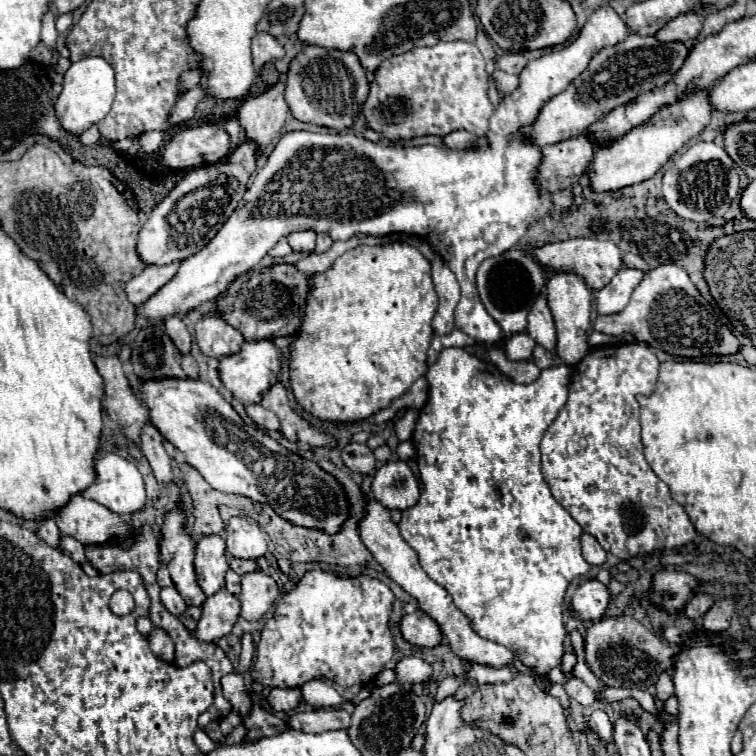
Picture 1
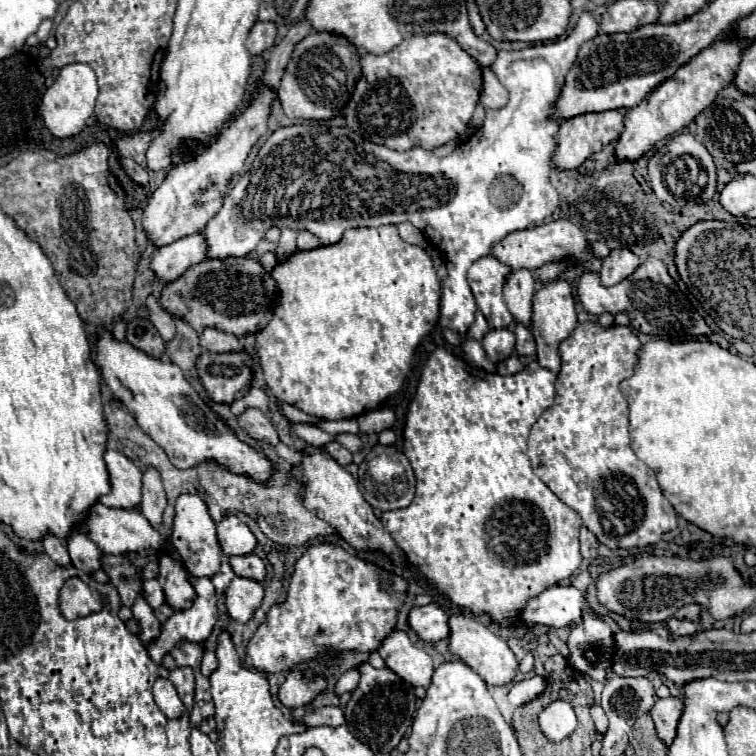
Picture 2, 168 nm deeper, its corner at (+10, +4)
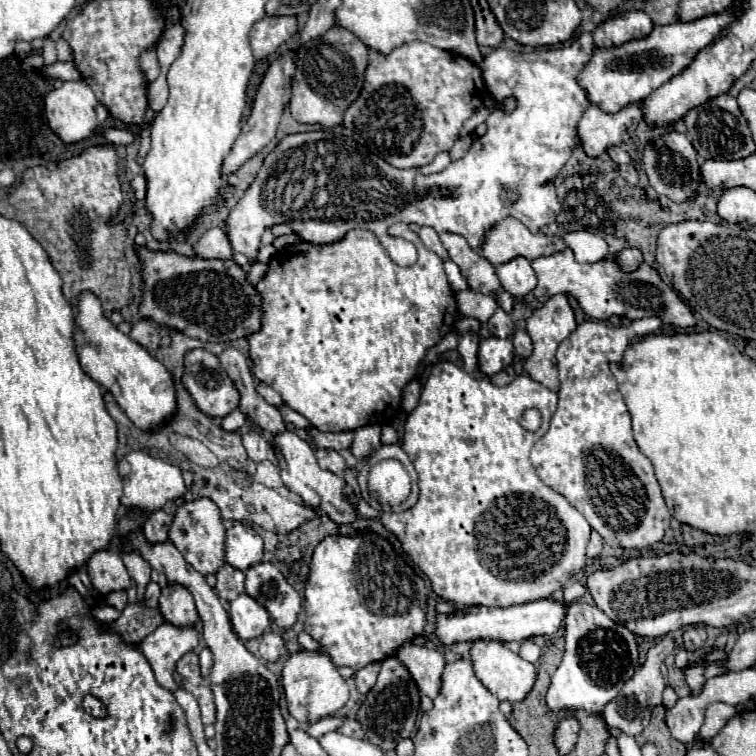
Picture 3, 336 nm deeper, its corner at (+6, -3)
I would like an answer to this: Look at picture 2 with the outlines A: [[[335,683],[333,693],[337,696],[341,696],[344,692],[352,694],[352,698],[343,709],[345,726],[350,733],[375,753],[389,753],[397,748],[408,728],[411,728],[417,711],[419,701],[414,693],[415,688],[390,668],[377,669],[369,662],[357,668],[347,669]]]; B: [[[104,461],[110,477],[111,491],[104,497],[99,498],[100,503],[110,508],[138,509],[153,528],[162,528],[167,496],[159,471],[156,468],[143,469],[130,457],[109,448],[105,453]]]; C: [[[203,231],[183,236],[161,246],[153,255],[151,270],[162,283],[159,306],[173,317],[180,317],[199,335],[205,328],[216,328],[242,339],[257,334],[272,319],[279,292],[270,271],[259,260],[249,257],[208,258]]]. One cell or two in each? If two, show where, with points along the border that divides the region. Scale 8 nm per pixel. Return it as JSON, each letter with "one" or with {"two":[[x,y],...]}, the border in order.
{"A":{"two":[[360,667],[359,681],[350,692]]},"B":{"two":[[143,469],[141,500],[138,508]]},"C":{"two":[[208,258],[190,265],[180,275],[162,284]]}}

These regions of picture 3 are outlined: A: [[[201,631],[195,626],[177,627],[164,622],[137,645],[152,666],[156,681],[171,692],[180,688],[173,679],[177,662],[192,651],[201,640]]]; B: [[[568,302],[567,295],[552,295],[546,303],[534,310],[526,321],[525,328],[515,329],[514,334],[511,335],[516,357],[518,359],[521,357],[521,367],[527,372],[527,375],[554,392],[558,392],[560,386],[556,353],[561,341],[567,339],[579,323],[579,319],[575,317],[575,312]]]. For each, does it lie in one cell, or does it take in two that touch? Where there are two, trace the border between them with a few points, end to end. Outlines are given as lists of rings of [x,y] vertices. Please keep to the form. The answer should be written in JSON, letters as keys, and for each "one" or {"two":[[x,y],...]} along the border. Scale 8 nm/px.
{"A":"one","B":{"two":[[525,327],[532,343],[532,349],[529,355],[522,361]]}}

